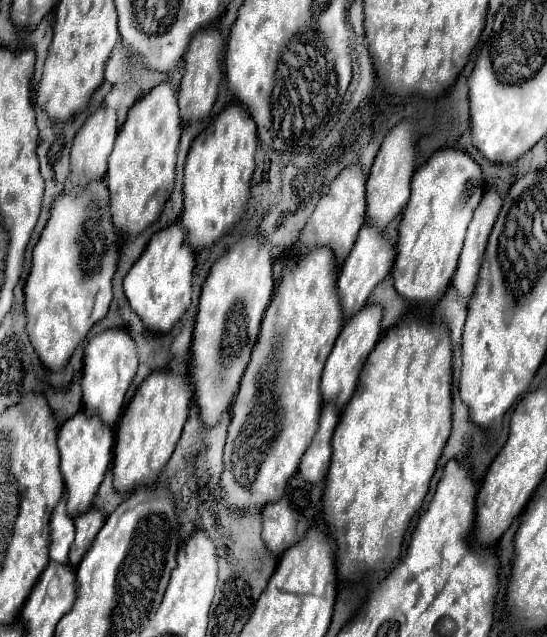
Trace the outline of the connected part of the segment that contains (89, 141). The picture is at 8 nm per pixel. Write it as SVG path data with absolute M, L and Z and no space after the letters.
M98 107L74 137L70 151L70 181L86 185L106 175L106 161L118 133L114 109Z

